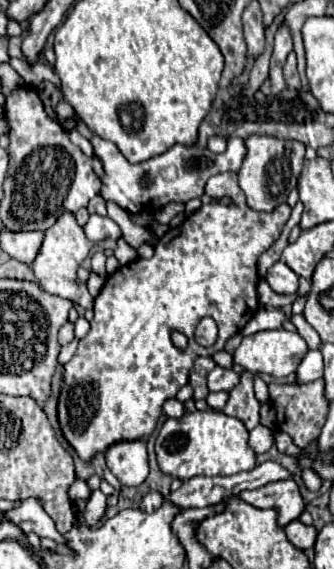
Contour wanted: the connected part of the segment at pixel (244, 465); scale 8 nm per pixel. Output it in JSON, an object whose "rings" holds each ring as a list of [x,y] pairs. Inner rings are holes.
{"rings":[[[193,411],[181,419],[167,419],[157,435],[155,453],[161,471],[181,481],[195,475],[235,475],[255,467],[255,453],[247,445],[245,425],[219,411]]]}

